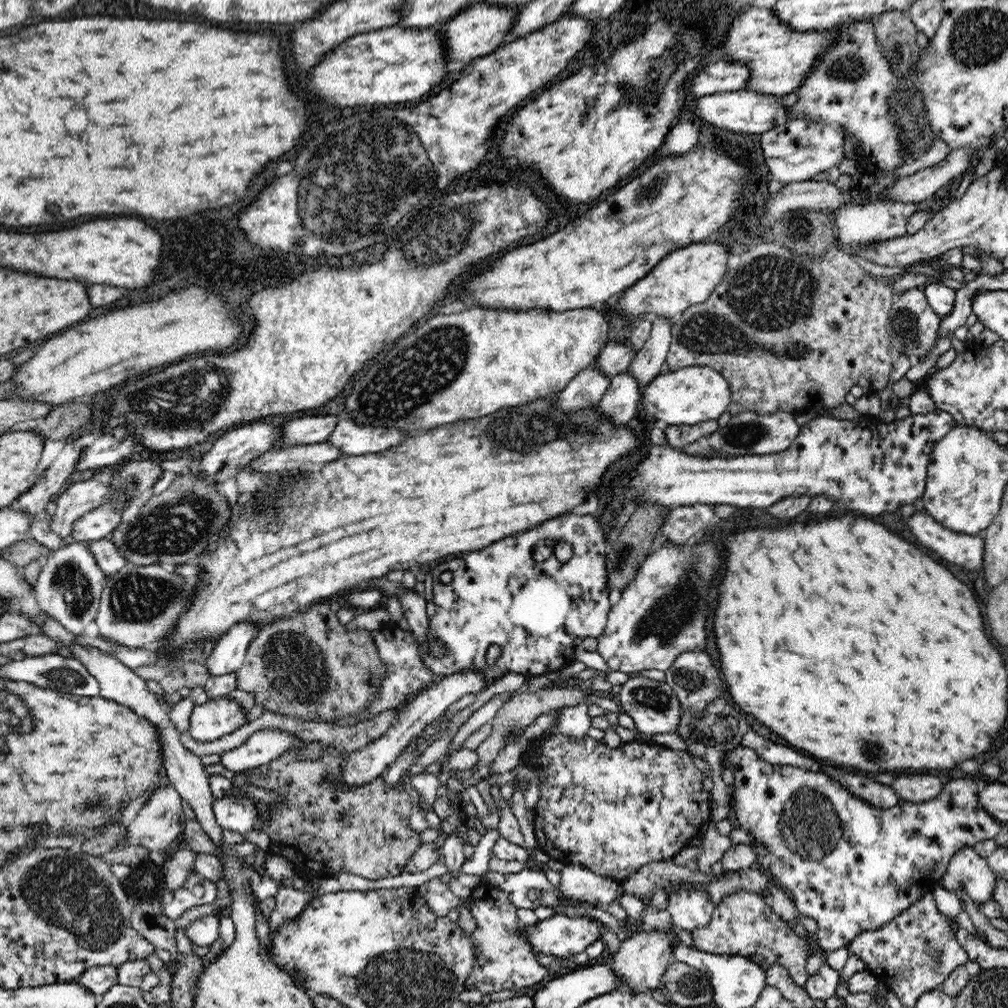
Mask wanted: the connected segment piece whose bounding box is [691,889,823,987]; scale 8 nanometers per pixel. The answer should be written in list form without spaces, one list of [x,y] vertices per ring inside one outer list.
[[[738,889],[716,905],[712,918],[706,926],[695,928],[691,933],[693,946],[702,952],[740,956],[748,960],[753,956],[760,956],[766,961],[762,967],[767,968],[774,964],[783,966],[789,972],[791,979],[804,987],[809,978],[806,971],[808,960],[815,953],[823,953],[823,950],[815,936],[800,936],[794,929],[795,927],[774,913],[760,893]]]

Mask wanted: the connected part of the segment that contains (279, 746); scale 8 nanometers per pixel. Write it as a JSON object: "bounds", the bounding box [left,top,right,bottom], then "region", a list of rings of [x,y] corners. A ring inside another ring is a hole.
{"bounds":[220,730,301,772],"region":[[[258,730],[239,748],[220,755],[220,765],[226,769],[243,772],[268,765],[293,750],[301,741],[297,734],[282,730]]]}

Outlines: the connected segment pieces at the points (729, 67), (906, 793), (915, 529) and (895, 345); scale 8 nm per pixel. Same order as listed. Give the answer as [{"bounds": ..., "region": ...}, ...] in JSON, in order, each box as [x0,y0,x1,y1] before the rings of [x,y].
[{"bounds":[688,62,748,97],"region":[[[716,62],[696,72],[688,82],[688,91],[696,97],[718,92],[736,92],[746,88],[748,84],[748,65]]]},{"bounds":[891,773,943,803],"region":[[[902,773],[891,784],[891,789],[902,802],[921,803],[936,798],[943,786],[942,780],[933,775]]]},{"bounds":[907,508,984,572],"region":[[[924,508],[915,510],[907,525],[920,544],[934,550],[940,558],[970,572],[984,568],[984,539],[981,535],[962,534],[944,528]]]},{"bounds":[888,288,941,366],"region":[[[910,288],[896,296],[889,312],[888,335],[891,340],[891,350],[895,356],[905,354],[910,359],[911,366],[916,366],[922,356],[934,350],[939,340],[941,316],[932,309],[924,290]]]}]

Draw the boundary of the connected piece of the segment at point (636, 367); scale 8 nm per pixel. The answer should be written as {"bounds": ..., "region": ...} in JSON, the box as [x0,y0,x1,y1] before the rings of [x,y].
{"bounds":[624,315,673,391],"region":[[[656,315],[652,321],[649,340],[644,344],[644,348],[634,356],[632,364],[624,370],[636,377],[638,387],[642,391],[655,376],[660,374],[660,366],[664,364],[671,346],[670,328],[672,328],[673,320]]]}

